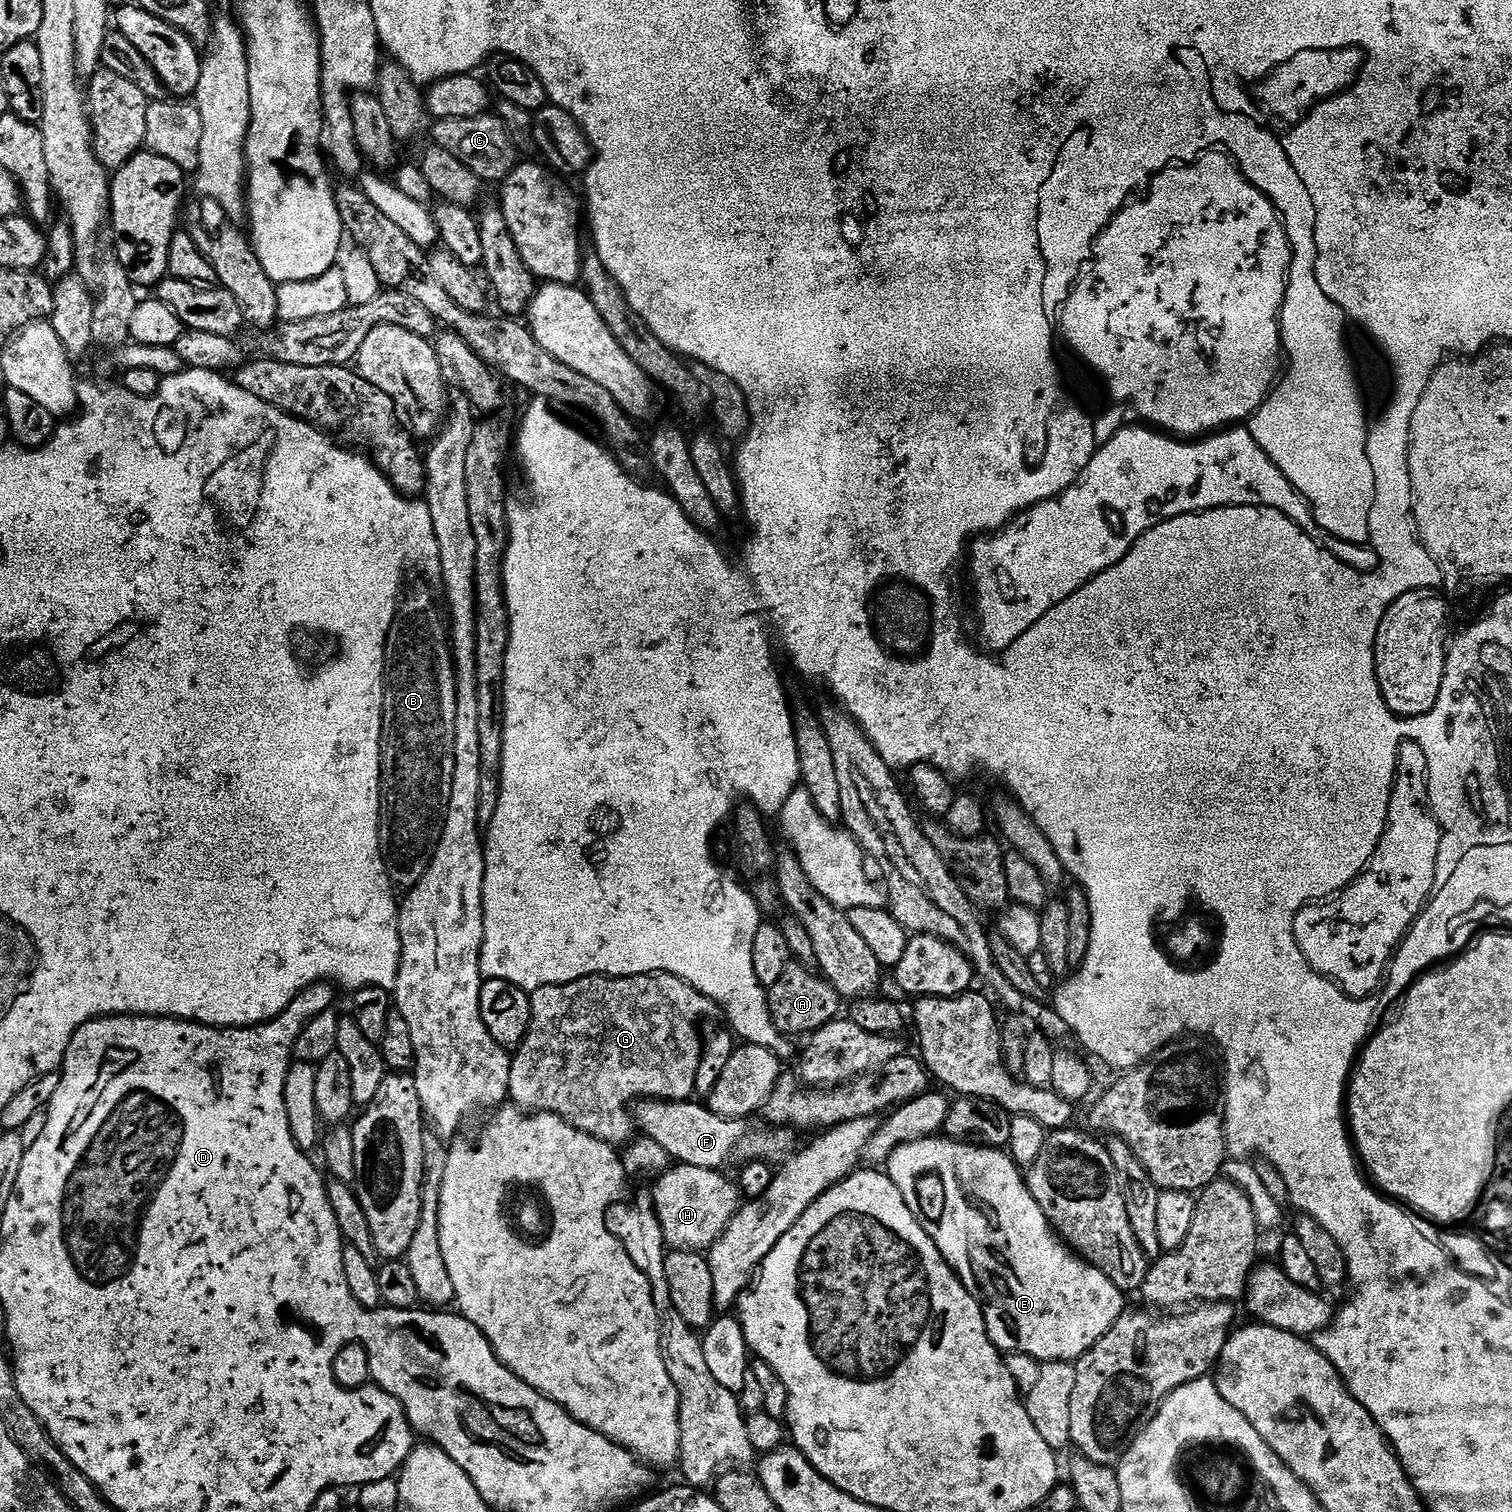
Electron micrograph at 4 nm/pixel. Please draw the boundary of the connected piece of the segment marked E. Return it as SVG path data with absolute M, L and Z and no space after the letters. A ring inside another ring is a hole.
M937 1134L928 1136L925 1140L915 1140L909 1144L898 1146L898 1150L894 1150L892 1157L886 1162L886 1174L892 1179L894 1186L898 1186L902 1198L906 1198L906 1206L910 1206L914 1218L918 1218L922 1230L926 1230L926 1234L930 1234L934 1246L938 1246L944 1261L952 1267L957 1278L964 1283L972 1297L979 1302L986 1322L988 1337L996 1343L996 1347L1000 1349L1001 1353L1030 1354L1030 1358L1041 1362L1081 1360L1112 1329L1114 1322L1118 1322L1118 1318L1126 1310L1126 1304L1124 1304L1126 1293L1118 1286L1114 1286L1114 1282L1110 1282L1110 1278L1106 1278L1106 1274L1102 1274L1102 1270L1098 1270L1093 1264L1081 1258L1060 1239L1056 1229L1046 1218L1046 1214L1042 1214L1042 1206L1038 1206L1038 1202L1034 1202L1025 1177L1022 1175L1021 1166L1012 1159L1007 1151L998 1148L981 1148L978 1144L966 1144L963 1140L949 1140L943 1135Z

